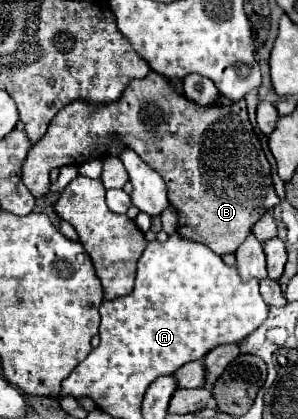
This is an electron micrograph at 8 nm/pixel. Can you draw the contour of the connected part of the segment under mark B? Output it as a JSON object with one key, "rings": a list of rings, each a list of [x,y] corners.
{"rings":[[[149,72],[141,80],[133,80],[123,96],[107,106],[93,106],[83,100],[75,100],[67,104],[63,110],[57,112],[57,116],[49,122],[49,128],[45,136],[33,146],[27,154],[27,160],[23,164],[23,184],[29,188],[29,192],[35,198],[41,198],[49,190],[49,172],[53,168],[61,166],[81,166],[89,158],[105,158],[107,156],[107,144],[109,134],[115,134],[123,138],[125,146],[135,150],[137,156],[149,164],[167,184],[169,202],[179,210],[179,228],[177,232],[185,238],[197,240],[207,244],[215,254],[223,256],[227,252],[235,252],[239,244],[249,236],[253,224],[273,206],[279,204],[279,198],[273,190],[271,182],[271,168],[269,162],[261,150],[261,144],[253,132],[253,126],[247,118],[245,100],[239,100],[231,106],[197,106],[183,94],[175,92],[167,78]]]}

